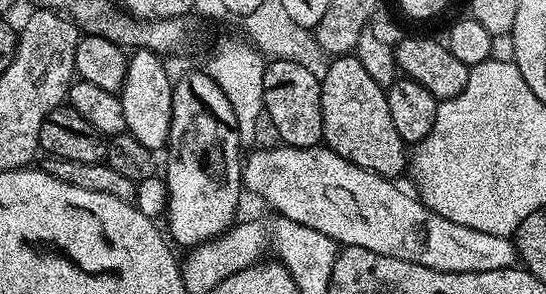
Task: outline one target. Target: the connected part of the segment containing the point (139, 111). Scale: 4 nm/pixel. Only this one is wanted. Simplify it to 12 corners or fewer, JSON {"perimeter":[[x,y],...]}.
{"perimeter":[[156,51],[129,55],[126,132],[154,153],[169,142],[173,84]]}

